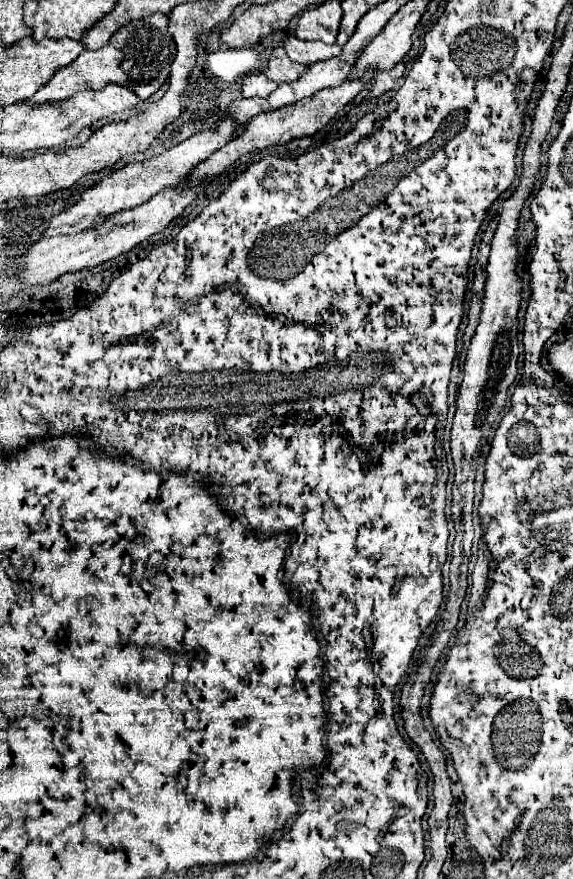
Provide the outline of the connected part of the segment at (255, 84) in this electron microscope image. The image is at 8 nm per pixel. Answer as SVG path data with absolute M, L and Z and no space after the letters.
M259 71L245 75L241 83L243 83L243 97L269 97L277 89L277 83L269 81Z

